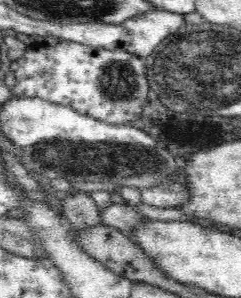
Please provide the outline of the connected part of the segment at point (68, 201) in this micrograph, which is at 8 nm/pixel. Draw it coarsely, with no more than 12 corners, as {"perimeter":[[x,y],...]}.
{"perimeter":[[91,193],[63,195],[65,217],[77,226],[97,225],[101,211]]}

